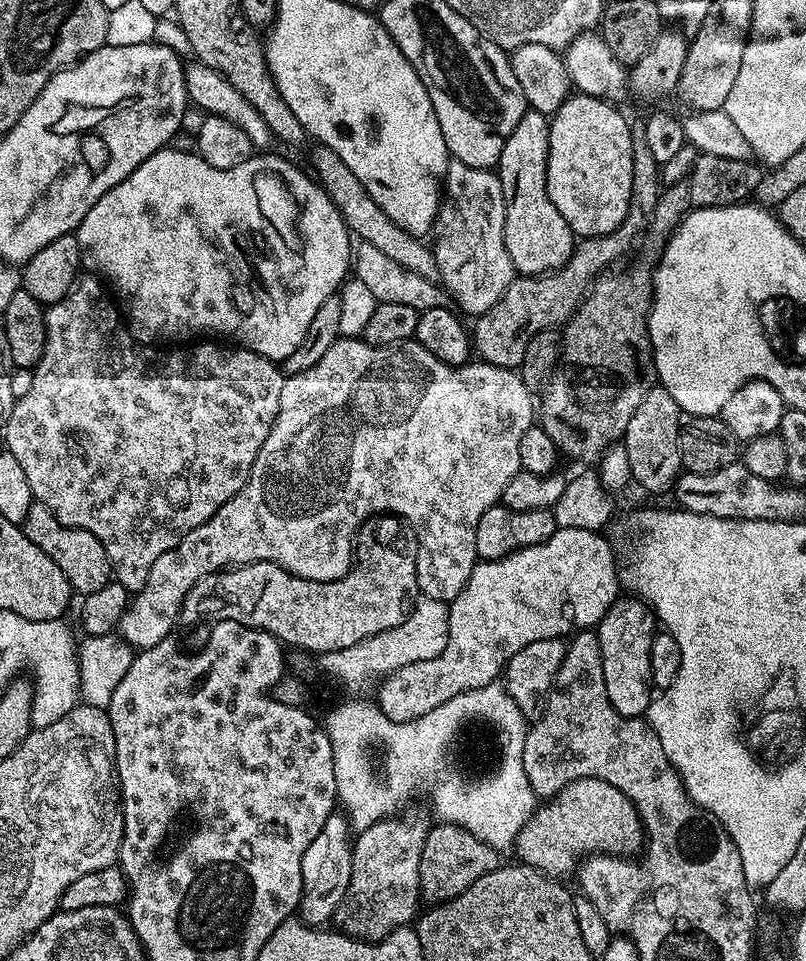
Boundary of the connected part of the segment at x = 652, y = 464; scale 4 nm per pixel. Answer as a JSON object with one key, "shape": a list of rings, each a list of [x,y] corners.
{"shape":[[[653,386],[646,394],[646,398],[642,398],[642,406],[634,410],[630,426],[626,426],[622,447],[627,471],[631,479],[635,483],[637,480],[648,492],[664,492],[667,488],[669,491],[675,485],[676,477],[681,475],[680,416],[682,417],[682,405],[674,402],[674,398],[670,398],[670,394],[663,386]]]}

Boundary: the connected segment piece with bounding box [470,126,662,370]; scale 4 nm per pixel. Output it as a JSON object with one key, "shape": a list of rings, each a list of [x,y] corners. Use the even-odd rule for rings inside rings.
{"shape":[[[640,126],[633,127],[632,130],[632,157],[634,178],[630,206],[624,221],[610,234],[581,239],[573,247],[571,258],[557,272],[546,272],[542,276],[517,275],[510,286],[506,286],[498,302],[494,302],[494,306],[490,306],[490,310],[486,310],[481,316],[475,317],[473,324],[476,325],[471,325],[470,339],[475,355],[483,363],[499,368],[519,369],[522,358],[526,358],[526,346],[530,346],[534,337],[540,332],[556,330],[567,324],[601,273],[609,266],[619,265],[616,263],[635,246],[636,239],[647,233],[648,223],[652,221],[652,215],[660,201],[662,185],[660,165],[654,162],[654,157],[646,146],[646,134]]]}

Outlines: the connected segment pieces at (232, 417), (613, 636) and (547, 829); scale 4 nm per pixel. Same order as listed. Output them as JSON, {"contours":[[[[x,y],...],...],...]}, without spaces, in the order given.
{"contours":[[[[81,279],[73,287],[72,291],[62,297],[57,304],[47,305],[44,314],[46,336],[44,338],[42,358],[36,363],[35,368],[32,369],[30,391],[25,396],[17,399],[10,418],[2,426],[2,432],[4,432],[3,447],[10,454],[14,454],[14,458],[18,458],[23,472],[26,473],[26,482],[30,482],[33,501],[37,504],[45,504],[55,514],[60,524],[65,524],[68,528],[81,528],[90,534],[94,534],[94,538],[98,538],[98,542],[102,542],[102,546],[106,550],[108,560],[112,564],[112,575],[115,583],[121,584],[128,593],[135,594],[142,590],[142,586],[146,586],[146,578],[150,575],[150,566],[154,566],[154,562],[158,562],[158,558],[162,558],[162,554],[166,554],[166,550],[174,550],[178,546],[178,542],[182,542],[182,538],[186,538],[186,534],[190,534],[190,530],[202,526],[202,522],[209,520],[218,509],[226,506],[226,502],[230,502],[230,498],[234,498],[234,494],[238,494],[238,490],[242,490],[242,486],[248,481],[248,475],[254,466],[254,458],[258,458],[258,450],[262,450],[262,442],[266,442],[266,434],[270,434],[270,430],[274,426],[274,418],[278,418],[278,406],[282,402],[282,386],[284,385],[286,376],[273,361],[267,360],[264,356],[260,356],[257,352],[252,352],[248,348],[241,348],[239,346],[224,346],[228,348],[219,348],[218,345],[212,344],[216,342],[196,342],[193,343],[196,344],[193,348],[184,348],[188,346],[173,347],[176,348],[173,352],[159,352],[159,347],[145,346],[140,341],[135,340],[131,332],[128,331],[127,323],[122,319],[121,309],[114,303],[113,297],[106,291],[105,285],[99,279],[88,279],[92,280]]],[[[624,599],[615,600],[594,631],[602,654],[602,674],[610,706],[618,714],[640,718],[647,713],[648,705],[654,699],[653,693],[648,693],[652,684],[650,646],[658,631],[658,621],[643,599]]],[[[582,778],[571,780],[558,795],[537,807],[522,826],[514,852],[520,855],[519,863],[553,878],[564,878],[567,872],[575,873],[578,861],[589,854],[635,857],[645,839],[644,823],[626,794],[605,780]]]]}

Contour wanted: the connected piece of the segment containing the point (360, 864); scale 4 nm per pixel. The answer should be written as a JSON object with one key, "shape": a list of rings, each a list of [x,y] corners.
{"shape":[[[420,816],[396,819],[374,822],[355,837],[350,886],[334,917],[335,923],[340,923],[339,931],[355,940],[381,940],[392,929],[411,925],[417,919],[416,903],[422,900],[418,866],[430,824]]]}

